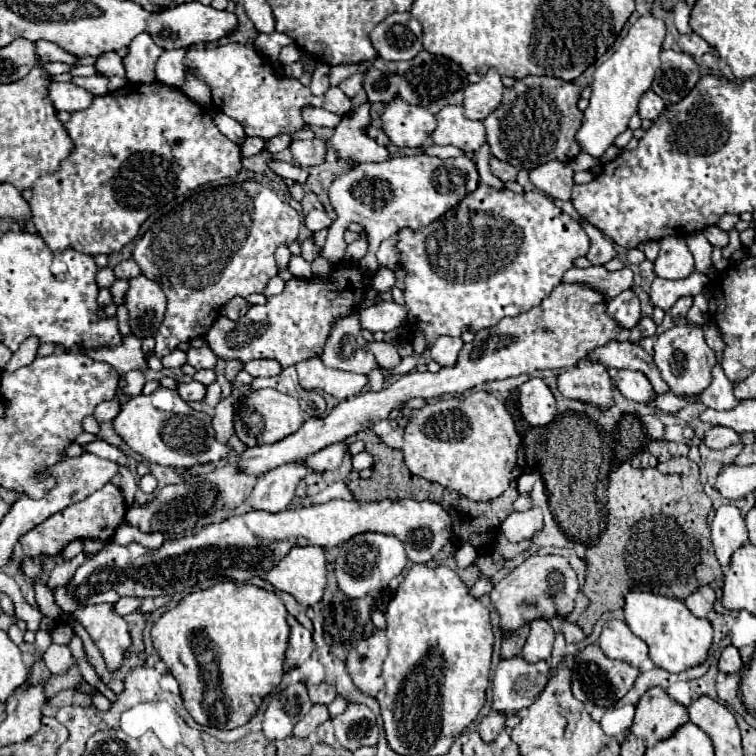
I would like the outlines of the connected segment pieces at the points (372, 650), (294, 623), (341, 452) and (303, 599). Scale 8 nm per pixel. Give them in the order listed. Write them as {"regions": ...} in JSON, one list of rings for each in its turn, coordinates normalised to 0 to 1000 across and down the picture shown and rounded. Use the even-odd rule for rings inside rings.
{"regions":[[[[499,832],[491,843],[478,845],[470,858],[459,866],[459,888],[483,919],[499,919],[507,911],[504,880],[512,869],[512,840],[509,832]]],[[[380,813],[380,824],[385,829],[385,840],[382,840],[382,856],[380,856],[377,874],[382,882],[393,882],[403,877],[403,872],[411,869],[417,851],[411,845],[411,835],[403,832],[388,813]]],[[[448,583],[448,586],[440,586],[435,591],[430,591],[427,597],[411,602],[403,607],[406,618],[411,618],[414,623],[440,623],[451,615],[454,604],[462,599],[462,591],[456,583]]],[[[388,724],[356,758],[353,769],[382,787],[388,787],[401,803],[411,803],[427,790],[430,779],[430,729],[427,724]]]]}

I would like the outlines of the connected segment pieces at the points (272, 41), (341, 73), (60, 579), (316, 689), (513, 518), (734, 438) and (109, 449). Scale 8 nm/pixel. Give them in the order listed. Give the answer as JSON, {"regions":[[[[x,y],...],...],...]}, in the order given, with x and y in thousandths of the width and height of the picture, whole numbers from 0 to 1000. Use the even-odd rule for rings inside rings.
{"regions":[[[[364,41],[364,44],[356,44],[356,46],[343,44],[340,52],[337,52],[337,65],[340,65],[348,75],[358,78],[358,83],[366,81],[369,67],[372,67],[372,62],[377,62],[377,60],[390,60],[390,54],[388,54],[382,46],[366,44],[366,41]]],[[[491,81],[475,83],[475,86],[446,86],[446,89],[440,89],[440,104],[438,104],[438,112],[448,112],[448,110],[451,110],[454,104],[459,104],[464,97],[488,91],[488,86],[491,86]]],[[[104,731],[102,737],[91,739],[91,742],[78,742],[75,750],[67,755],[65,766],[62,766],[62,774],[65,776],[78,776],[78,771],[89,771],[89,766],[94,766],[94,755],[99,755],[99,750],[104,750],[107,745],[112,745],[115,739],[120,739],[123,734],[115,734],[115,731]]],[[[419,903],[419,906],[409,906],[409,919],[411,919],[411,927],[414,930],[427,930],[427,933],[435,933],[443,922],[446,922],[446,914],[438,903]]],[[[705,671],[694,679],[676,679],[663,700],[665,700],[665,708],[676,716],[676,718],[687,718],[692,713],[702,713],[710,708],[710,702],[716,700],[718,694],[718,681],[716,681],[716,673],[713,671]]],[[[940,565],[930,578],[930,589],[935,589],[938,594],[959,594],[972,586],[978,586],[978,575],[972,575],[972,570],[962,565]]],[[[120,583],[115,589],[110,589],[110,594],[115,599],[123,599],[123,602],[131,602],[136,607],[147,607],[147,610],[155,610],[160,618],[171,618],[171,610],[168,610],[168,602],[163,597],[157,597],[155,591],[139,586],[139,583]]]]}

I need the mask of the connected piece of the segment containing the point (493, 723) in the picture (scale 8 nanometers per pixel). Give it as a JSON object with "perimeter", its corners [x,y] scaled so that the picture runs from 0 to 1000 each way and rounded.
{"perimeter":[[[649,940],[649,943],[636,954],[636,959],[634,959],[634,970],[636,970],[639,980],[644,980],[644,983],[655,980],[657,972],[660,972],[660,967],[665,964],[665,959],[668,959],[668,943],[663,943],[663,940]]]}

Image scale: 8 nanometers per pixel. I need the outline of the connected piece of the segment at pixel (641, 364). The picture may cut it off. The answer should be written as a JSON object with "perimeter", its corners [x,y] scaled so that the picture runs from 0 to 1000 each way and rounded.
{"perimeter":[[[808,451],[803,454],[803,459],[792,459],[779,470],[782,478],[792,478],[800,485],[813,485],[813,488],[837,488],[837,491],[848,491],[856,496],[856,501],[864,509],[864,517],[869,522],[877,522],[885,517],[882,507],[874,501],[872,488],[864,480],[864,472],[851,464],[843,454],[832,454],[832,451]]]}

